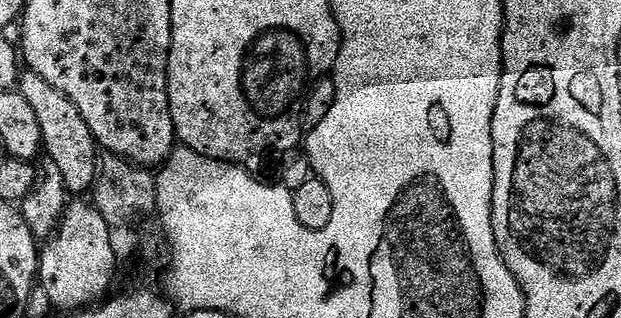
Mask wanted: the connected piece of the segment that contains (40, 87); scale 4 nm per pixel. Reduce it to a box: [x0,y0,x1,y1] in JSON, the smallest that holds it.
[18,69,98,196]

